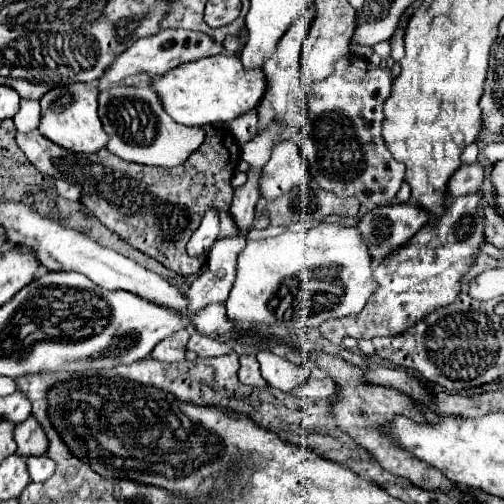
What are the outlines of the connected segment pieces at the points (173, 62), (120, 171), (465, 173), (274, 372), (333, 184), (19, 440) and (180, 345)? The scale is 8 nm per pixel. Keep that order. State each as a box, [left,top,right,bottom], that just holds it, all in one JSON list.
[[100,29,224,83],[16,127,240,275],[448,165,484,199],[256,349,310,393],[294,55,404,205],[14,417,46,457],[150,329,190,363]]

